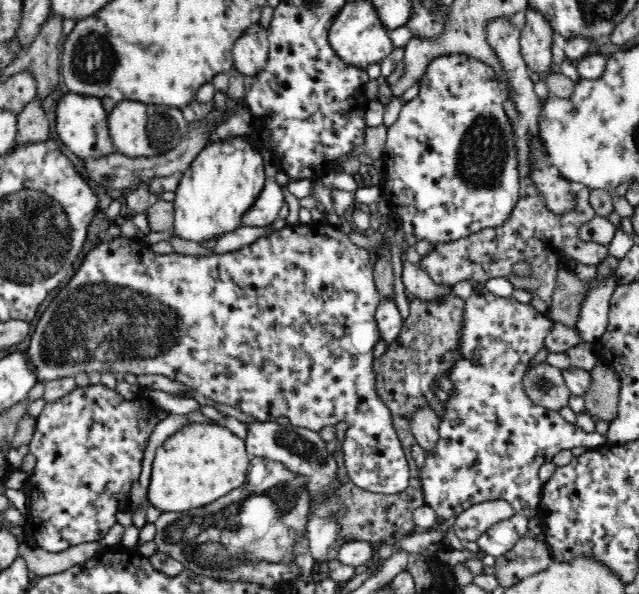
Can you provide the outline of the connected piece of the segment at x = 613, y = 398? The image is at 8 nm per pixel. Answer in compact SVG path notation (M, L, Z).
M601 360L589 370L589 386L580 396L584 400L585 408L595 419L611 422L617 416L617 399L620 382L612 369Z

